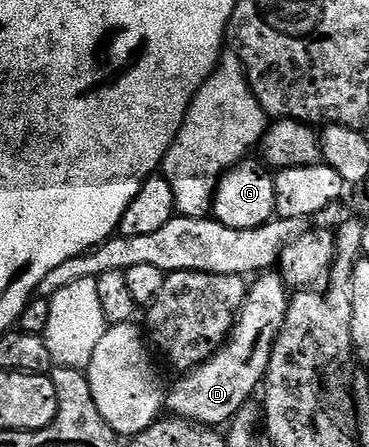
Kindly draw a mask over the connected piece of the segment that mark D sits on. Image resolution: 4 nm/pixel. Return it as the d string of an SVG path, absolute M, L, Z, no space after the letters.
M270 271L257 276L247 288L245 303L234 322L229 340L218 349L216 355L179 376L182 378L174 386L169 386L165 394L165 408L170 409L173 416L200 425L220 427L229 424L235 414L249 404L248 399L265 380L268 360L271 359L276 335L283 326L289 298L287 287L279 274Z

